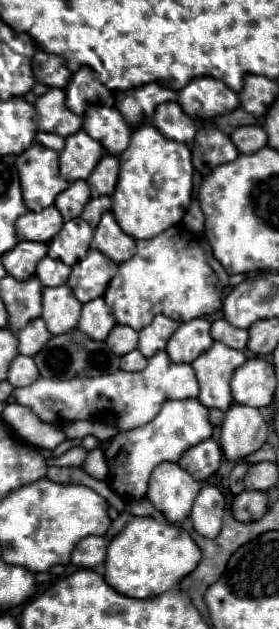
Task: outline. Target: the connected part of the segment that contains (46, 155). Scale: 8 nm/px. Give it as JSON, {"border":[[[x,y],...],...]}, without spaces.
{"border":[[[34,143],[16,157],[16,169],[22,197],[30,211],[42,211],[54,205],[56,195],[70,185],[60,175],[58,153],[40,143]]]}

